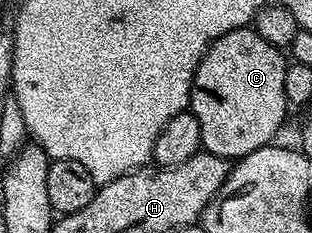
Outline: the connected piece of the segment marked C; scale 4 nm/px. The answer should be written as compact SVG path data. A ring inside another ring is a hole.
M251 26L235 27L230 33L226 33L222 37L213 39L208 44L208 51L202 57L202 61L198 65L198 69L194 73L194 81L192 82L192 98L190 100L190 110L194 113L194 117L198 117L198 129L202 129L201 148L209 151L212 155L217 155L229 161L239 161L245 159L250 153L254 153L254 149L262 149L269 146L273 142L272 139L280 131L280 126L284 123L284 118L288 115L290 104L286 97L286 59L283 59L281 48L270 45L270 41L266 41L266 37L258 37L258 33Z

